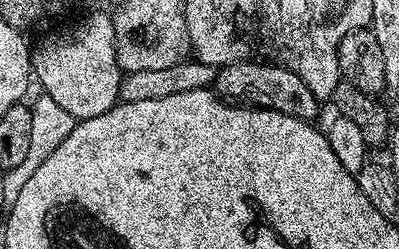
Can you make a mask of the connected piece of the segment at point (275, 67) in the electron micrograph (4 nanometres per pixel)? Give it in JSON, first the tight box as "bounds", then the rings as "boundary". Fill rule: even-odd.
{"bounds":[212,58,319,122],"boundary":[[[256,58],[240,60],[238,64],[222,64],[217,69],[212,87],[216,95],[229,102],[244,102],[254,108],[275,110],[279,114],[291,114],[291,118],[299,118],[310,122],[316,121],[319,101],[307,87],[307,82],[299,78],[291,69],[280,62],[260,64]]]}

